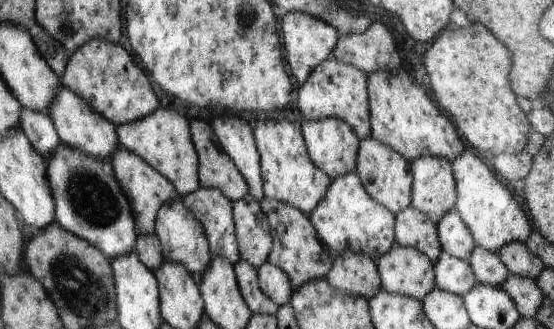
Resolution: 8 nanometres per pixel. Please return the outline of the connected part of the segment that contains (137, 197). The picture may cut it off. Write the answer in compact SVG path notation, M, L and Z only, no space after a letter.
M120 146L109 159L116 173L116 179L132 205L138 232L154 233L157 212L161 209L163 202L178 198L177 190L163 174L150 166L140 155L126 150L125 147Z

